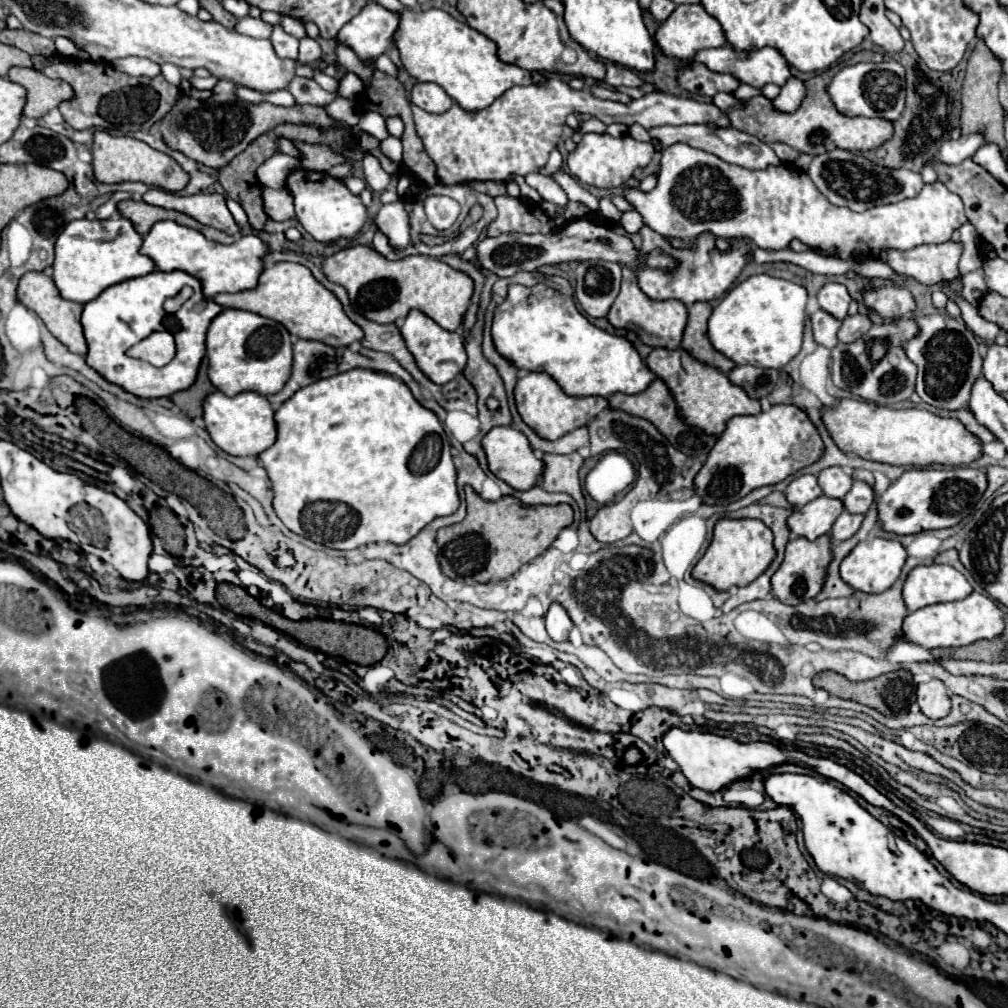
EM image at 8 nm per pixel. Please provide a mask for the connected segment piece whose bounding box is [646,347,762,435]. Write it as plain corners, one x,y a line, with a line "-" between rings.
654,349
648,355
646,365
672,389
684,421
688,425
704,429
710,435
720,435
726,429
728,419
736,415
758,415
762,411
758,399
748,397
748,393
742,387
730,383
722,371
694,359
684,349

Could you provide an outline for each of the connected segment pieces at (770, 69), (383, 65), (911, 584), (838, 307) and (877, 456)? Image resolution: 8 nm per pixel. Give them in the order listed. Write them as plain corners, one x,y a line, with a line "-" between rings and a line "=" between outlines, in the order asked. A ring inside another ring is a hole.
724,45
718,49
704,49
704,51
696,53
696,57
692,61
700,61
700,63
708,65
708,69
718,71
718,73
732,73
734,77
740,79
740,83
748,83
752,87
764,87
766,83
776,83
778,87
782,87
792,77
788,61
774,47
762,47
756,51
736,51
734,47
=
380,55
378,59
376,59
376,69
380,69
380,71
384,71
386,75
392,75
392,77
398,77
398,67
388,59
388,55
=
920,565
910,571
904,583
904,601
910,611
918,611
934,603
958,601
970,593
972,585
950,565
=
828,283
818,293
818,305
824,311
832,313
836,319
844,319
846,317
850,301
852,301
852,297
850,297
848,289
842,283
=
840,399
834,411
822,409
822,419
842,451
852,451
862,459
878,463
904,467
926,467
932,463
970,465
982,457
982,441
958,419
940,417
926,409
890,409
862,399

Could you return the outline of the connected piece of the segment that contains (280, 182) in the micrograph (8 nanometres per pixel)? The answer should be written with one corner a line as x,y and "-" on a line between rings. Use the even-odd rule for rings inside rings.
278,153
276,157
270,157
268,161
264,161
256,175
258,175
258,181
266,187
272,187
272,189
284,189
286,187
286,179
292,171
296,171
300,167
300,159
294,159
294,157
288,157
284,153

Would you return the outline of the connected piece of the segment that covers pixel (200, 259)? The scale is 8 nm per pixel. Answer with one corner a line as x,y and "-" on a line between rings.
158,221
144,237
140,253
148,255
160,271
186,271
202,281
202,291
208,299
218,293
238,293
258,287
258,277
264,271
264,257
270,247
258,235
242,235
232,245
222,245
206,239
200,231
178,225
176,221

